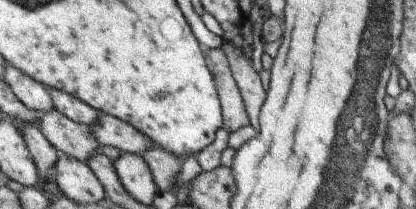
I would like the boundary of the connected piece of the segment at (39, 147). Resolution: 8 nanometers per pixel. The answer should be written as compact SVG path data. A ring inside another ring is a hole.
M22 123L19 130L23 143L29 151L29 155L35 164L38 176L46 181L50 174L53 174L53 167L57 161L56 149L43 137L37 124L29 125Z

